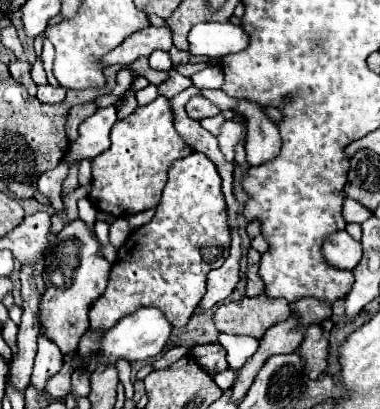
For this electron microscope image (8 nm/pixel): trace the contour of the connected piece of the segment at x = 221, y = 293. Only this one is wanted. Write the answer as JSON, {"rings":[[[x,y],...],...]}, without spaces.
{"rings":[[[233,226],[231,234],[233,234],[233,244],[231,244],[229,258],[225,260],[225,264],[221,268],[209,272],[207,294],[201,300],[201,308],[205,308],[205,310],[223,302],[235,290],[235,286],[239,282],[239,264],[241,264],[241,256],[243,256],[239,228]]]}

